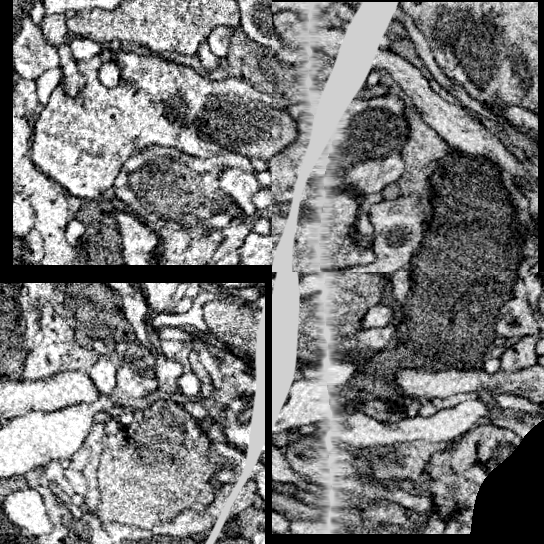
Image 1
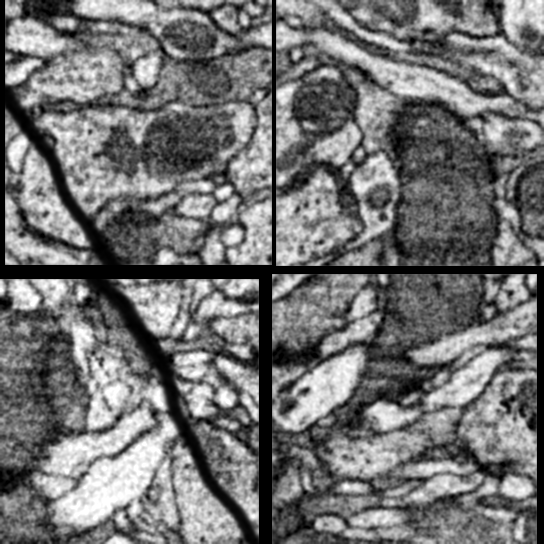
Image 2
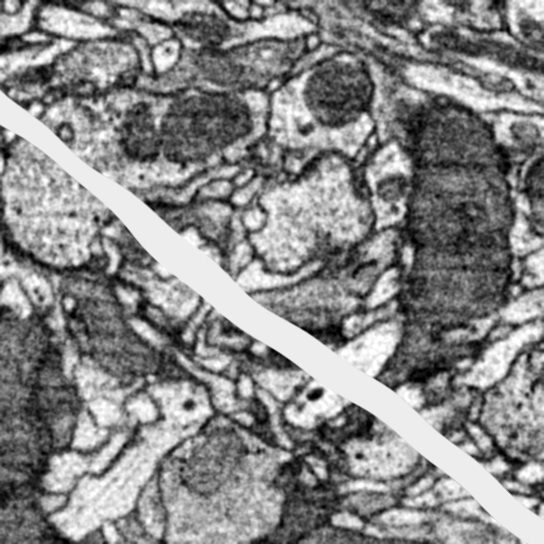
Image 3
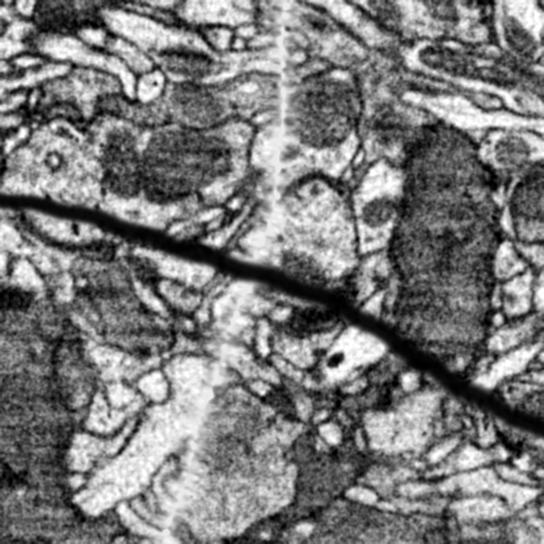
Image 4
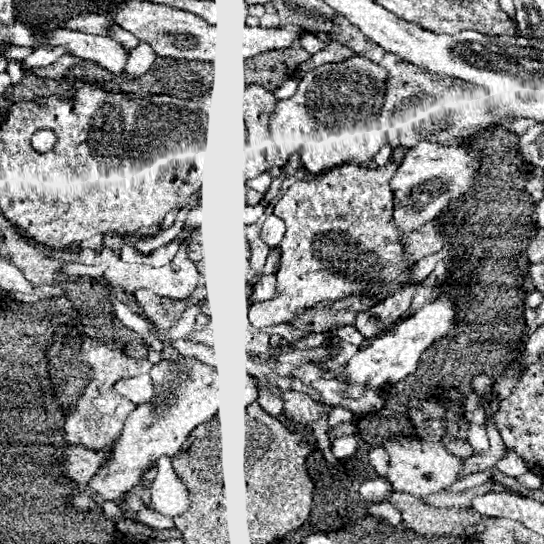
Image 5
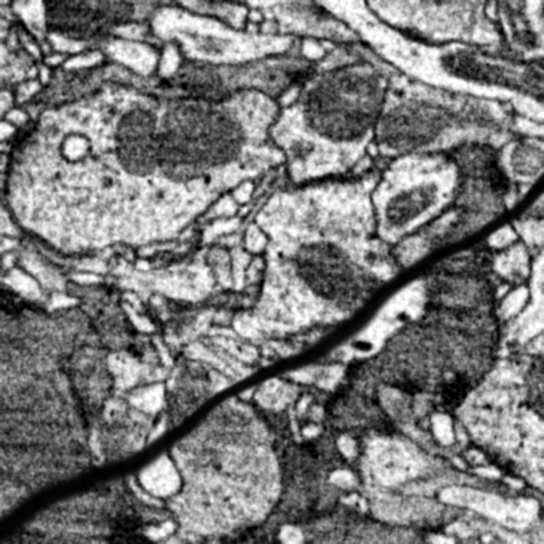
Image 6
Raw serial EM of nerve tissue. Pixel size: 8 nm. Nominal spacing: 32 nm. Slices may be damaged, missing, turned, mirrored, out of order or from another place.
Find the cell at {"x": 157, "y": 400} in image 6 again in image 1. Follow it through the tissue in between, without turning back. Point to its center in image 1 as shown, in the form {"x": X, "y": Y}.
{"x": 104, "y": 375}

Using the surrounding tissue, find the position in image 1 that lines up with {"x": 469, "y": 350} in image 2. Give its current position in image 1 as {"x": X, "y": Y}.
{"x": 462, "y": 394}

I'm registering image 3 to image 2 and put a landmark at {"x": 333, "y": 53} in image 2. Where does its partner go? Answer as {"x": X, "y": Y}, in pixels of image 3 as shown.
{"x": 347, "y": 44}

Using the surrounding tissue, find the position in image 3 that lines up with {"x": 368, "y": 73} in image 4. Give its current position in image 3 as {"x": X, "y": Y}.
{"x": 381, "y": 55}

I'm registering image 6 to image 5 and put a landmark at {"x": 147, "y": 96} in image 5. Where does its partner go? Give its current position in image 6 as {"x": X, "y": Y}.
{"x": 175, "y": 102}

